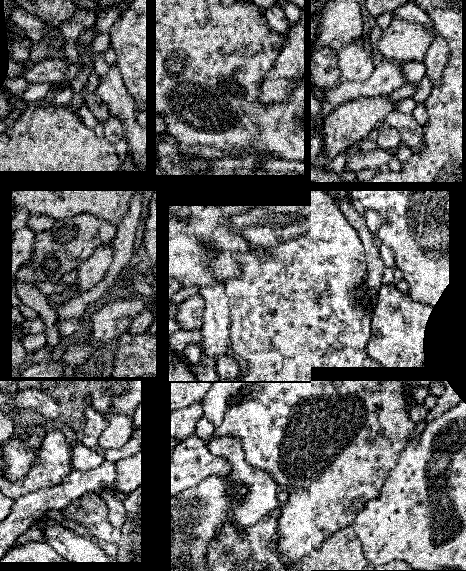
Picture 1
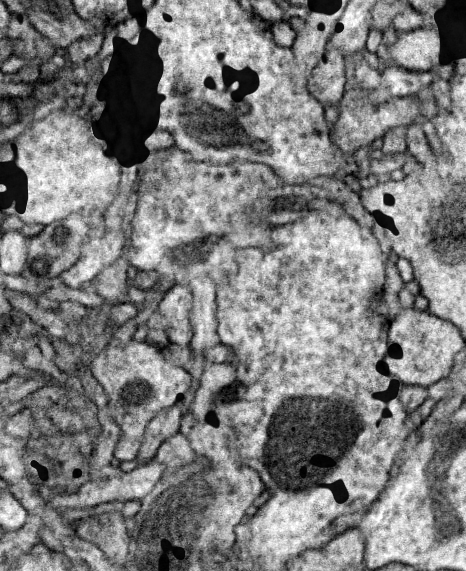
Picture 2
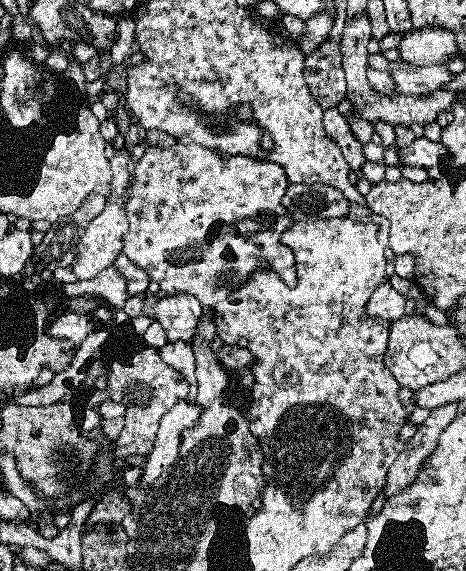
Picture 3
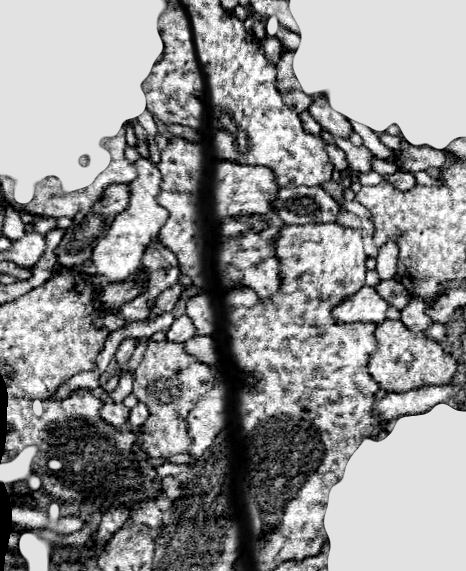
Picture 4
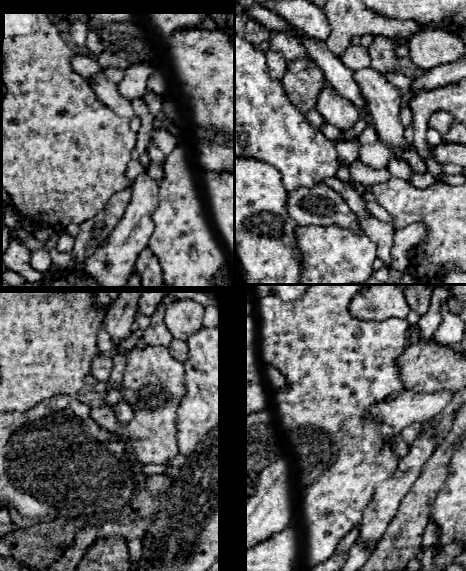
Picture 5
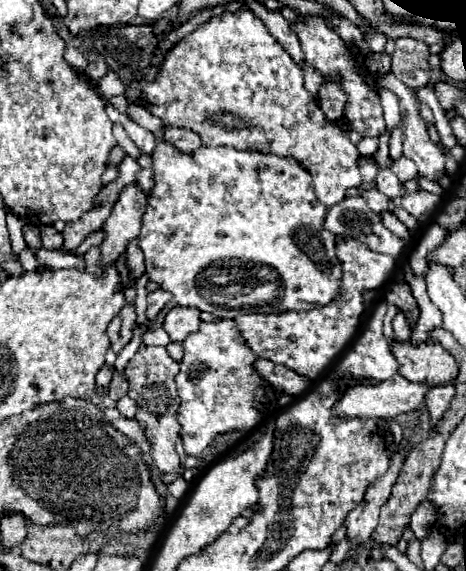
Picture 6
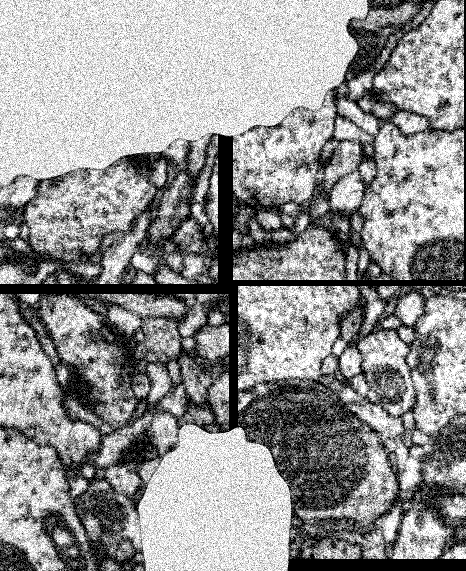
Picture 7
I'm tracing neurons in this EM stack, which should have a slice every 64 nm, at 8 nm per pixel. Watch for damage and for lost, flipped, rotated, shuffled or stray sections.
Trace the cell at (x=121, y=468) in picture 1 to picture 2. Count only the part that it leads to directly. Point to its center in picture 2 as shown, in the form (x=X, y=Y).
(x=175, y=453)

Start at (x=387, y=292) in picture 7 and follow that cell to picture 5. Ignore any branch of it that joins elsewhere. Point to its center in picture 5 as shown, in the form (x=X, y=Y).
(x=148, y=304)

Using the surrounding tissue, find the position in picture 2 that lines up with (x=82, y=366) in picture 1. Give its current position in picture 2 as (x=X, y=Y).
(x=71, y=370)

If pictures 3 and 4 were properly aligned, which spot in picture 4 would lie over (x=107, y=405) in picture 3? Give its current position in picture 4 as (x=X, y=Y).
(x=127, y=401)

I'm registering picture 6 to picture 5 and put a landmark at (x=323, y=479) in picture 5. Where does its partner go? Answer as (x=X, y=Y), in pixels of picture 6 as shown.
(x=320, y=463)

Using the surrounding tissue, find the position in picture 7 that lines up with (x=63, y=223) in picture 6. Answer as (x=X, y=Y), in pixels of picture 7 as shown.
(x=283, y=210)

